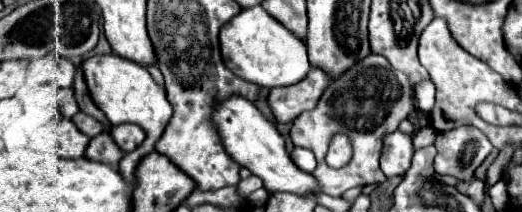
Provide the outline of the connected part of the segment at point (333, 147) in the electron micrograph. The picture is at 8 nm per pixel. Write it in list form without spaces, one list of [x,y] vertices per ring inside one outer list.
[[[343,133],[333,135],[329,143],[329,153],[327,153],[327,163],[330,167],[341,168],[351,161],[351,143]]]

